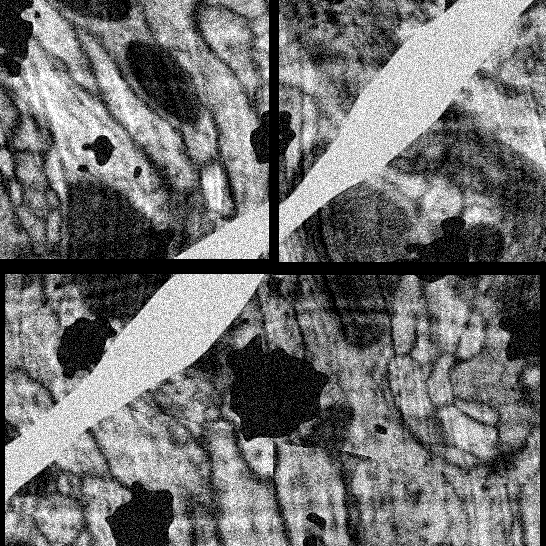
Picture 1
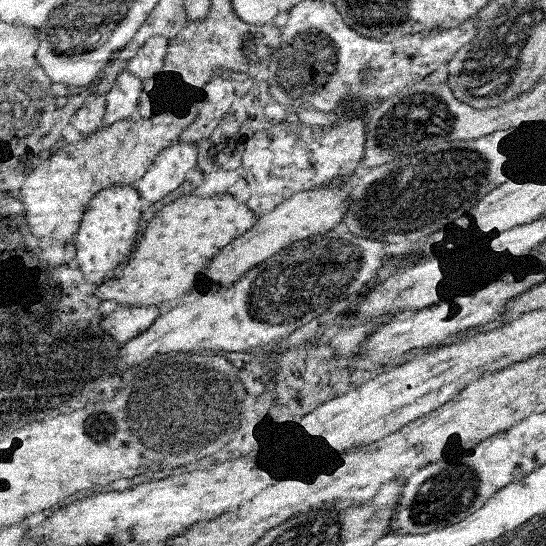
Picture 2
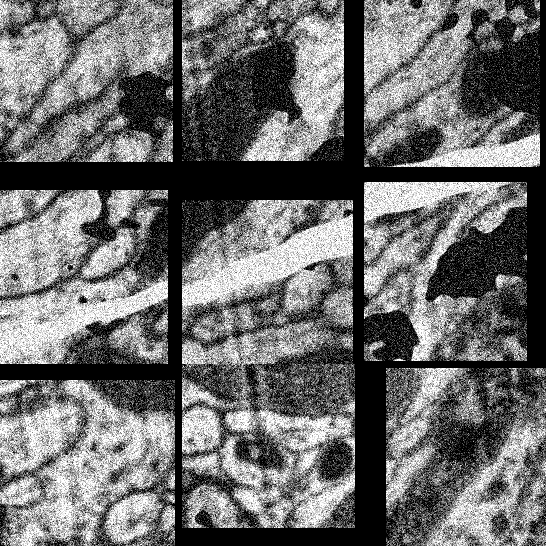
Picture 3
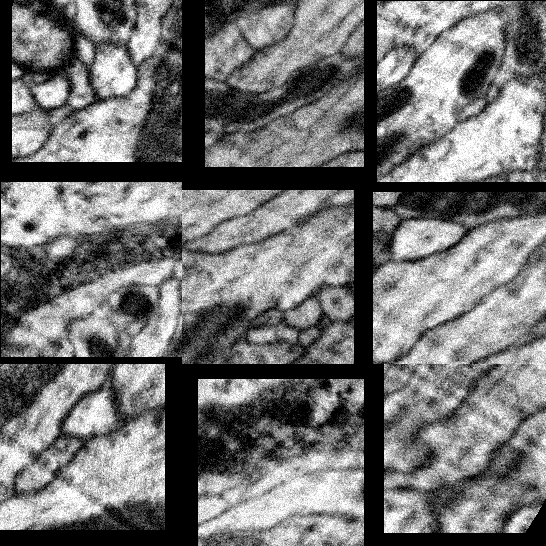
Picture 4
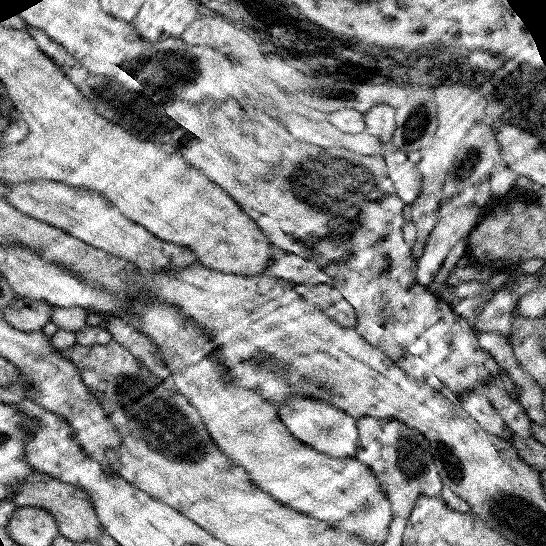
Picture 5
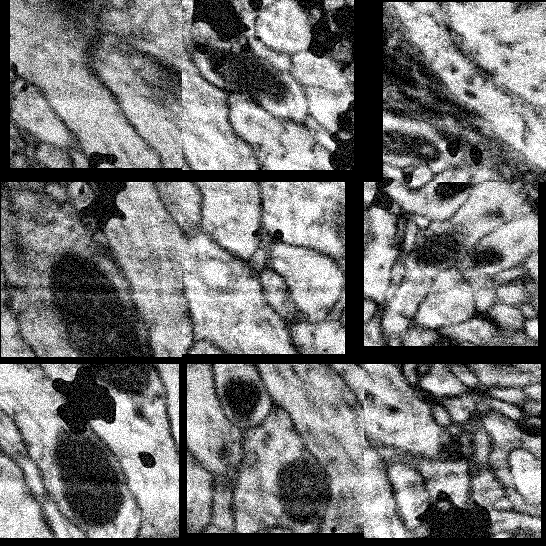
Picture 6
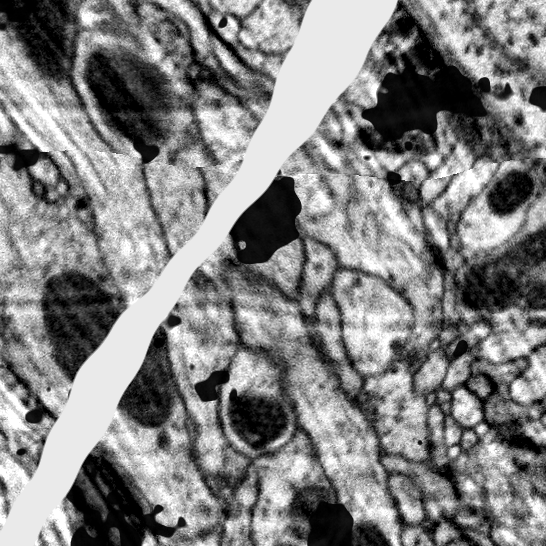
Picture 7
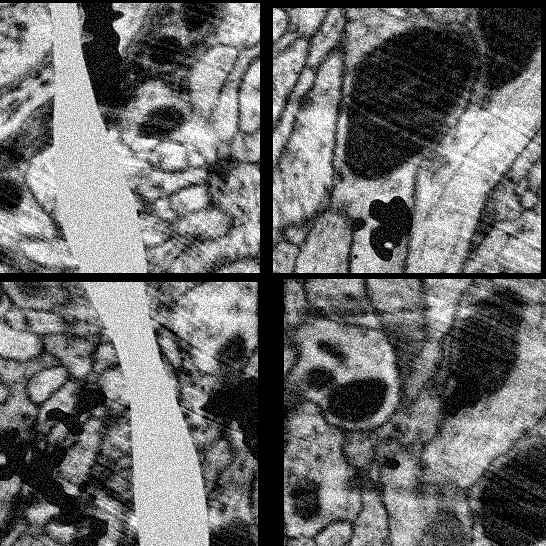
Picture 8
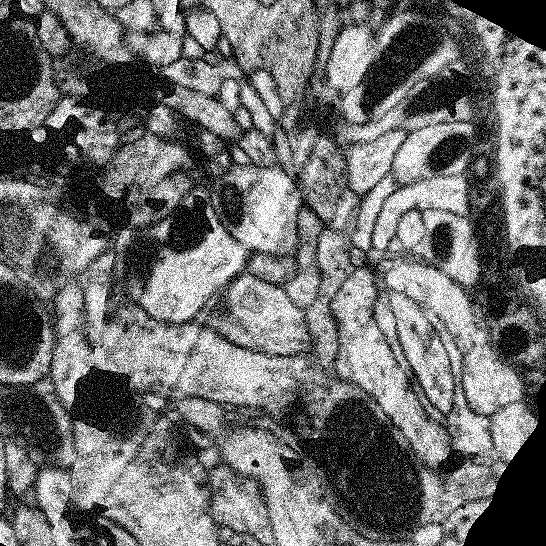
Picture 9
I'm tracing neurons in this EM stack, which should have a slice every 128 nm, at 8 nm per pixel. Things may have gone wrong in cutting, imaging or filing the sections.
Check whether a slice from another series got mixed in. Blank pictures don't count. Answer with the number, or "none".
2

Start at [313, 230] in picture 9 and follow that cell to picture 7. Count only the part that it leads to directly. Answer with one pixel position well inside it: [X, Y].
[321, 260]

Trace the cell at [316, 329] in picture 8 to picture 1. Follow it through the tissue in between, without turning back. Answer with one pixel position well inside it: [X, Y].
[260, 444]

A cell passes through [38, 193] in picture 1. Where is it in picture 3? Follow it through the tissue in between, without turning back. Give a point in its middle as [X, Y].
[289, 8]

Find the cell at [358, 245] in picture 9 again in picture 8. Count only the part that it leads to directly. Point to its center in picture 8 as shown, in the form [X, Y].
[193, 198]

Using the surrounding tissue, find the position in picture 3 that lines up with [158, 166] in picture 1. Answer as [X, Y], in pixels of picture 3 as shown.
[313, 138]

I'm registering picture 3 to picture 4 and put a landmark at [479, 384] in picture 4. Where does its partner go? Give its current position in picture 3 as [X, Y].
[210, 6]

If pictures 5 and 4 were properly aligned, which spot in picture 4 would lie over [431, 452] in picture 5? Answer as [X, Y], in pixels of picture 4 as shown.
[506, 59]

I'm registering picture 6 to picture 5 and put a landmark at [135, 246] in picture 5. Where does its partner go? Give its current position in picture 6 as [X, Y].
[176, 152]

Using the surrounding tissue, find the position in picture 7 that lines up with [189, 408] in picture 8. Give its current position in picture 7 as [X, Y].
[398, 412]

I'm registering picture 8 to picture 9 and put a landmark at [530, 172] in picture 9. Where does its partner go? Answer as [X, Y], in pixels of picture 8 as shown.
[2, 101]

